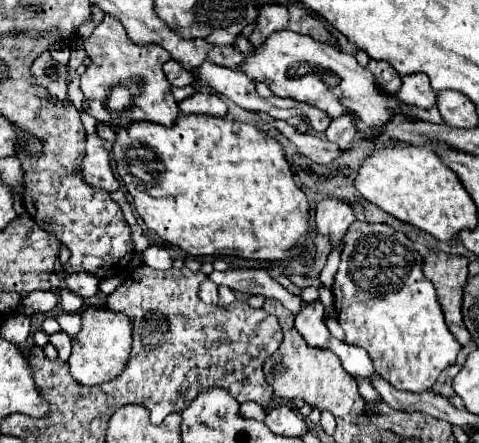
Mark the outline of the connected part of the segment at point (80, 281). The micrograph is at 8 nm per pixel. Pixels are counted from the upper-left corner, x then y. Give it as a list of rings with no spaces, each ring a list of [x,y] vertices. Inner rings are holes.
[[[69,273],[65,277],[65,285],[69,291],[82,298],[88,298],[95,295],[99,289],[99,279],[89,273]]]

